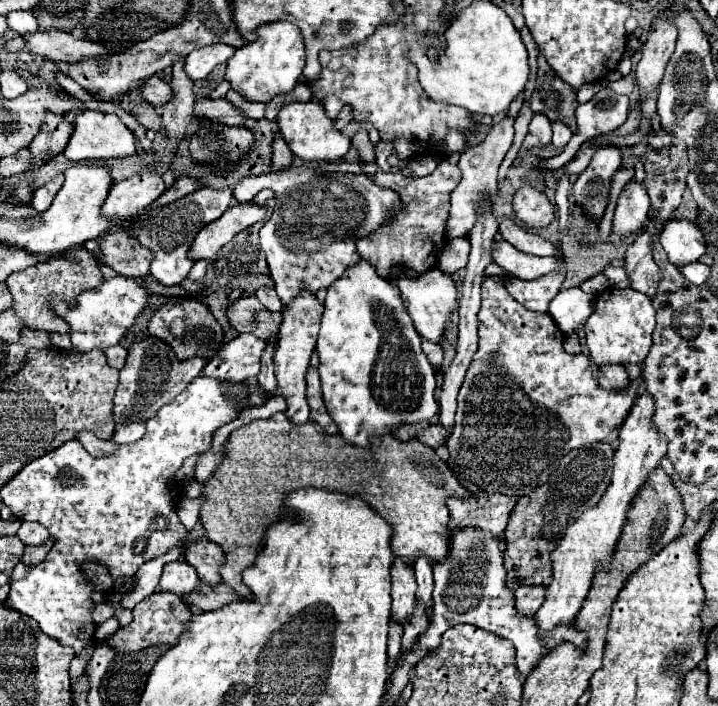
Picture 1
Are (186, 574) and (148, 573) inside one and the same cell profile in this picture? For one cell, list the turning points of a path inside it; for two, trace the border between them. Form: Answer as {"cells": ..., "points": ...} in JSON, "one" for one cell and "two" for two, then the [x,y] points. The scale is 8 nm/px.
{"cells":"two","points":[[158,589],[164,565],[166,565],[166,563],[171,563],[182,559]]}

